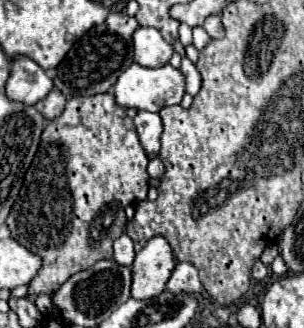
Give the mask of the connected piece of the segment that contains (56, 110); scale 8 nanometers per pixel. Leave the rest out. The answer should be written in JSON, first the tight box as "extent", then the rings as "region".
{"extent":[36,91,66,121],"region":[[[50,91],[50,95],[46,95],[46,99],[36,103],[38,111],[42,111],[44,119],[48,119],[48,121],[58,117],[64,111],[64,105],[66,105],[66,97],[60,91]]]}

